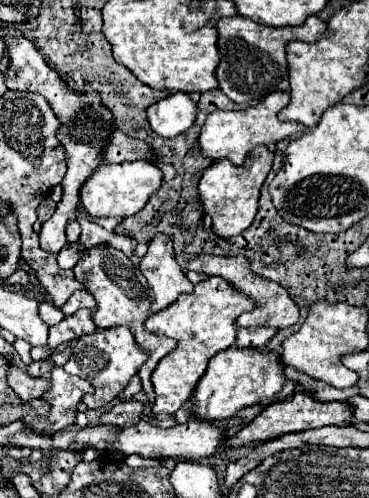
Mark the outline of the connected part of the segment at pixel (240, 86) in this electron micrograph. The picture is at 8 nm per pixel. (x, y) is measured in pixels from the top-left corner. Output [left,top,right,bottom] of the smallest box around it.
[216,16,326,102]

